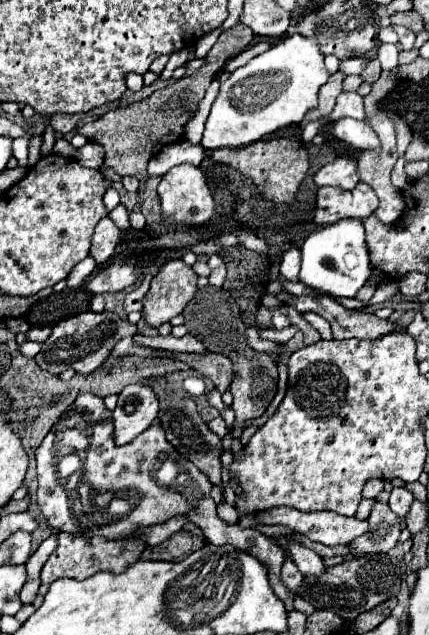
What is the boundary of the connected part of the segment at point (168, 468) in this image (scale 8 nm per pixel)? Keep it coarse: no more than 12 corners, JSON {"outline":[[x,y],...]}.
{"outline":[[80,393],[36,451],[54,531],[124,539],[186,515],[212,545],[268,565],[284,551],[216,515],[212,483],[160,425],[114,445]]}

